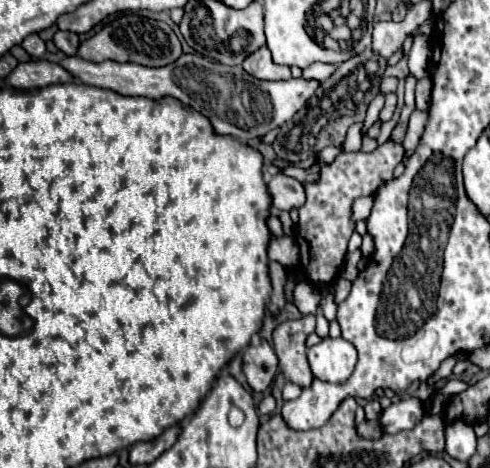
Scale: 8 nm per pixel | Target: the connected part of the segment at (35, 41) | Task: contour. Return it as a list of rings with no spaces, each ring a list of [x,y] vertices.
[[[37,33],[27,35],[27,37],[23,39],[21,47],[23,47],[31,57],[35,57],[35,59],[43,57],[43,53],[45,53],[45,43],[39,39],[39,35],[37,35]]]

